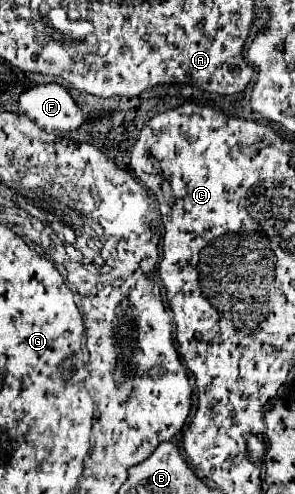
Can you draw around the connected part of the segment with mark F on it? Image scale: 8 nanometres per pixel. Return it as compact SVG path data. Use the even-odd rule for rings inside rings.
M60 84L32 86L20 94L18 104L22 112L46 132L76 130L84 122L82 110Z

